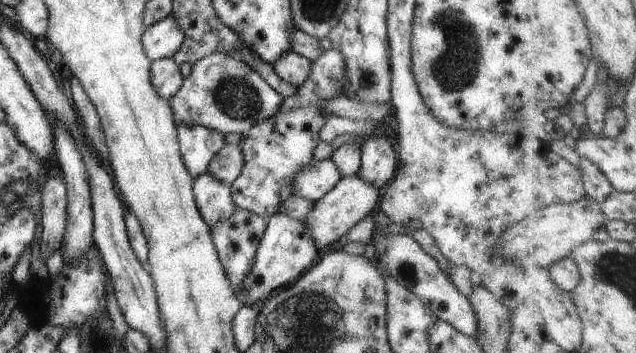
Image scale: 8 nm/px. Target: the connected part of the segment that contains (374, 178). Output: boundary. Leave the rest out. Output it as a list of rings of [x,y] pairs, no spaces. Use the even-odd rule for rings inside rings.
[[[383,135],[364,137],[360,140],[360,166],[357,175],[360,179],[374,183],[380,190],[390,180],[396,171],[396,157],[393,143]]]

